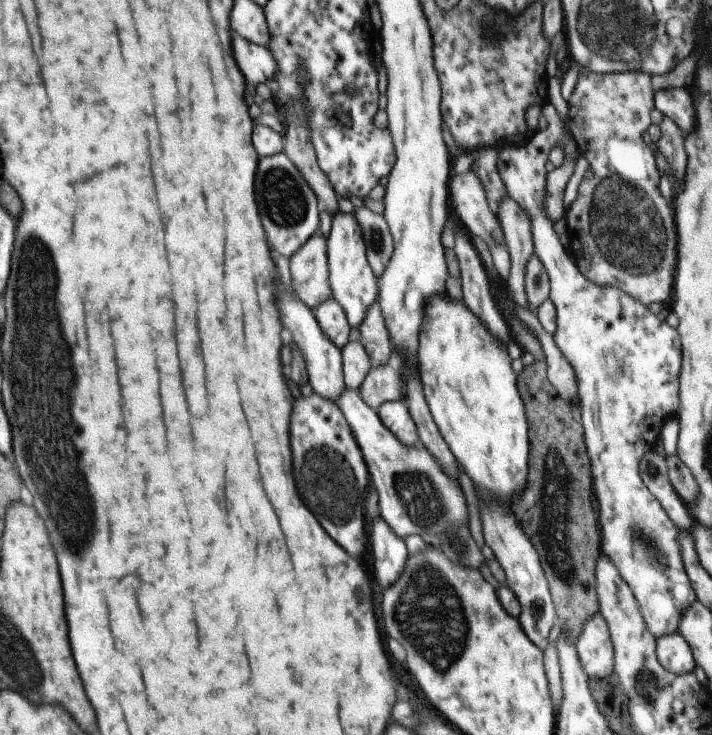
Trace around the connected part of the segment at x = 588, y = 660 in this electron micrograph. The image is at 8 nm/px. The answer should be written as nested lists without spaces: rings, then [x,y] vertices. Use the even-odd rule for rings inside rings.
[[[599,612],[584,623],[576,641],[582,668],[589,678],[604,678],[614,672],[613,642],[606,619]]]

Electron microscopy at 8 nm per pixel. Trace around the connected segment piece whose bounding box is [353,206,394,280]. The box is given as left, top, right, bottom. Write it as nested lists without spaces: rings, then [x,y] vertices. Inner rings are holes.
[[[362,206],[353,214],[362,229],[365,240],[367,259],[377,280],[384,274],[393,255],[393,236],[388,228],[386,219],[368,207]]]

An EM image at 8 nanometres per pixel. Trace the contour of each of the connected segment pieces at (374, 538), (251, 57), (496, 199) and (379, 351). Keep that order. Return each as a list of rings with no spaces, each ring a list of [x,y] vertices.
[[[378,515],[369,524],[370,550],[374,559],[371,574],[378,578],[381,588],[390,586],[402,572],[409,555],[406,543]]]
[[[234,34],[232,48],[234,48],[234,58],[242,74],[246,76],[248,84],[262,84],[275,78],[278,63],[268,47],[252,44]]]
[[[484,147],[470,151],[473,159],[471,169],[480,179],[488,206],[496,216],[500,203],[509,196],[497,169],[497,151],[498,149],[495,147]]]
[[[377,300],[366,309],[359,329],[361,332],[360,342],[370,357],[371,366],[375,367],[391,362],[393,358],[391,338]]]

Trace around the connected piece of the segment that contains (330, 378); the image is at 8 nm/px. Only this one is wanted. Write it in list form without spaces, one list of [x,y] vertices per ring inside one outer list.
[[[280,290],[280,302],[278,308],[282,312],[282,324],[284,328],[288,328],[292,332],[294,342],[298,344],[303,354],[307,366],[307,378],[313,392],[329,401],[336,401],[337,398],[345,390],[345,382],[343,379],[343,360],[340,350],[326,335],[322,332],[316,317],[311,310],[297,298],[296,294],[291,296],[288,292]]]

